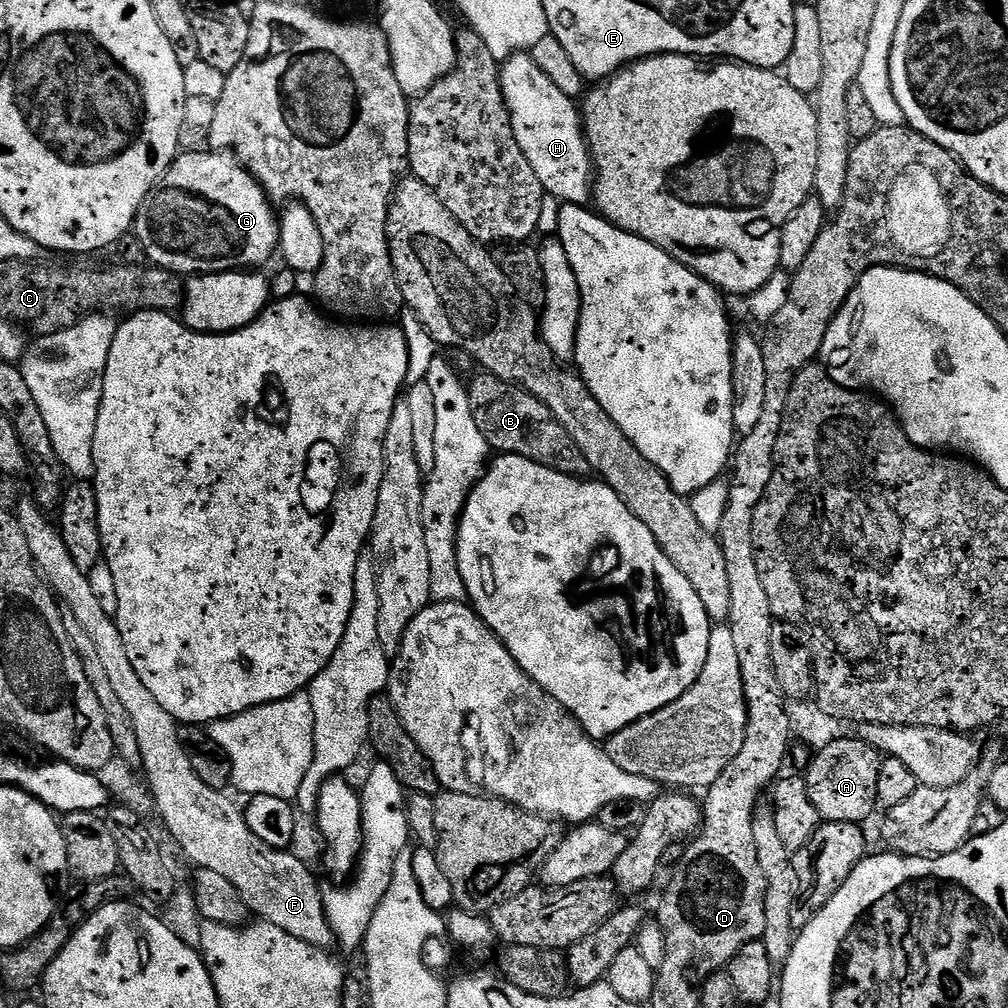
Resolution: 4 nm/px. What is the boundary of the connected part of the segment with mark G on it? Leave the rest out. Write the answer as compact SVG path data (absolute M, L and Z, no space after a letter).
M197 150L194 152L181 151L176 159L172 161L172 165L166 170L166 174L158 181L154 187L148 191L148 196L142 202L142 206L136 215L134 225L134 236L140 239L140 244L144 247L144 252L149 256L151 263L158 268L167 268L169 272L177 274L207 274L209 272L234 272L237 270L256 270L259 264L267 262L271 256L277 255L280 246L280 221L277 213L272 213L274 207L273 201L270 199L263 186L256 181L255 176L248 173L247 168L241 164L239 158L233 156L227 150Z

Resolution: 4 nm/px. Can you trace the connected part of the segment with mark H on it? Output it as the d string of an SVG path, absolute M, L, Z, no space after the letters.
M516 52L511 58L500 64L500 85L504 101L510 114L510 122L514 130L514 138L518 138L518 146L522 146L522 154L530 166L534 166L534 174L538 174L538 182L547 195L558 198L566 204L587 205L594 196L594 169L592 155L588 152L588 140L584 137L584 122L577 101L570 99L542 70L528 52Z

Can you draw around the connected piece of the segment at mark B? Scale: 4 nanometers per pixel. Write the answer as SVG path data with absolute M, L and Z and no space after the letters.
M479 375L473 378L472 384L470 380L467 390L470 410L474 410L474 422L478 422L478 430L482 430L489 449L533 460L567 476L584 478L589 475L590 469L582 450L578 450L574 438L566 434L546 405L515 384L507 384L496 376Z

